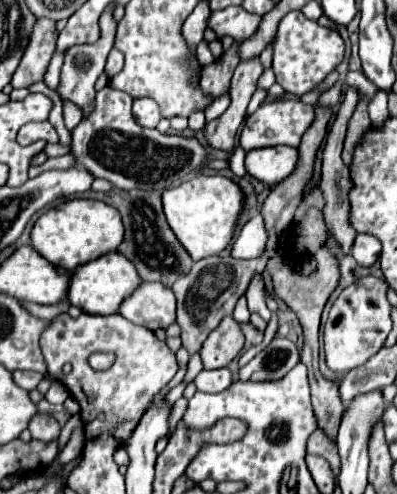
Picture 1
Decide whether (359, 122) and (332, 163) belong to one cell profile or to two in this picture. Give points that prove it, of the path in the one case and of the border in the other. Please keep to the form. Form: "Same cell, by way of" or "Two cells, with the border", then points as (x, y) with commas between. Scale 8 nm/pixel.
Two cells, with the border (348, 165), (342, 159), (342, 153), (347, 130), (357, 104), (360, 102), (361, 95)

